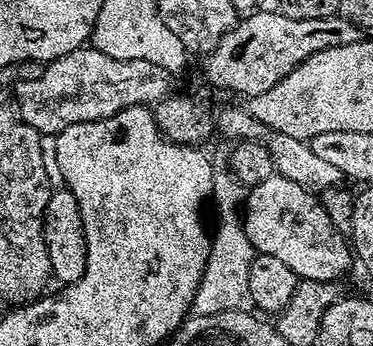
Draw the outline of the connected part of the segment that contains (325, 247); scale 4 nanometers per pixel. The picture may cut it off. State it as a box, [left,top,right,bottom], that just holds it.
[242,175,354,281]

